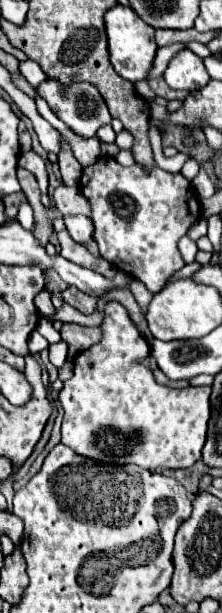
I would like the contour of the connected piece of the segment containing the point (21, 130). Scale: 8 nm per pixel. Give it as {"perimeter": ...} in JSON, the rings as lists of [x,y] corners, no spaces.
{"perimeter":[[[21,120],[18,125],[18,140],[21,153],[28,152],[32,149],[32,140],[28,131],[26,131],[25,123]]]}

